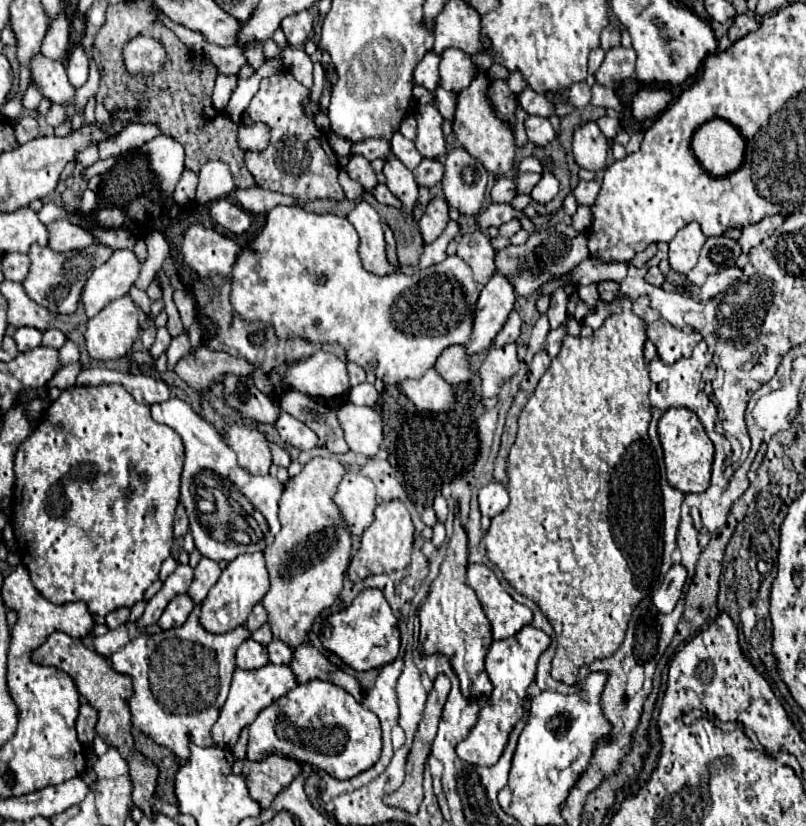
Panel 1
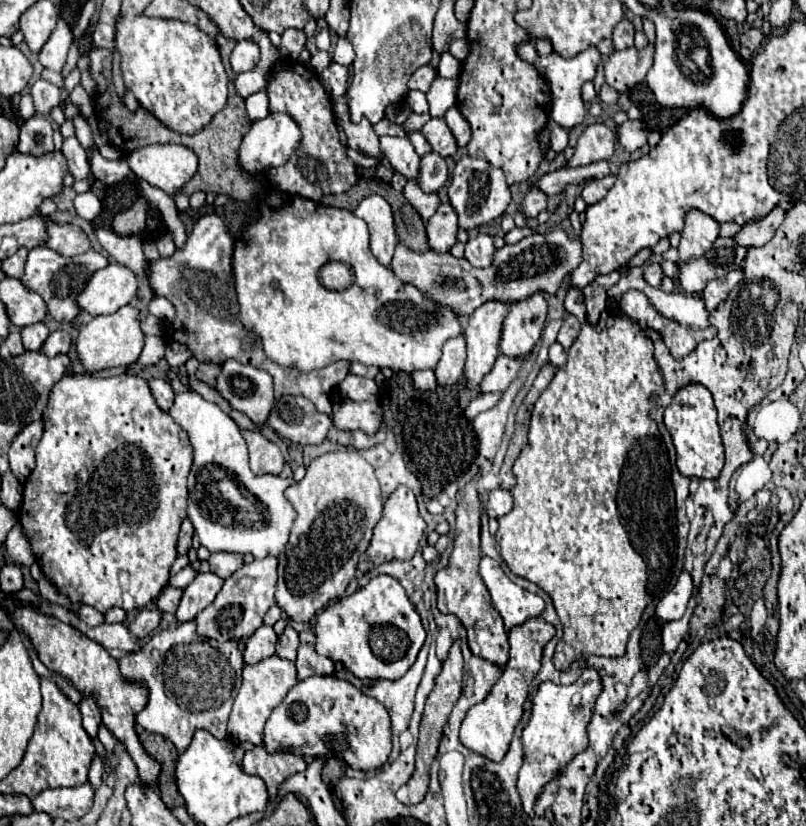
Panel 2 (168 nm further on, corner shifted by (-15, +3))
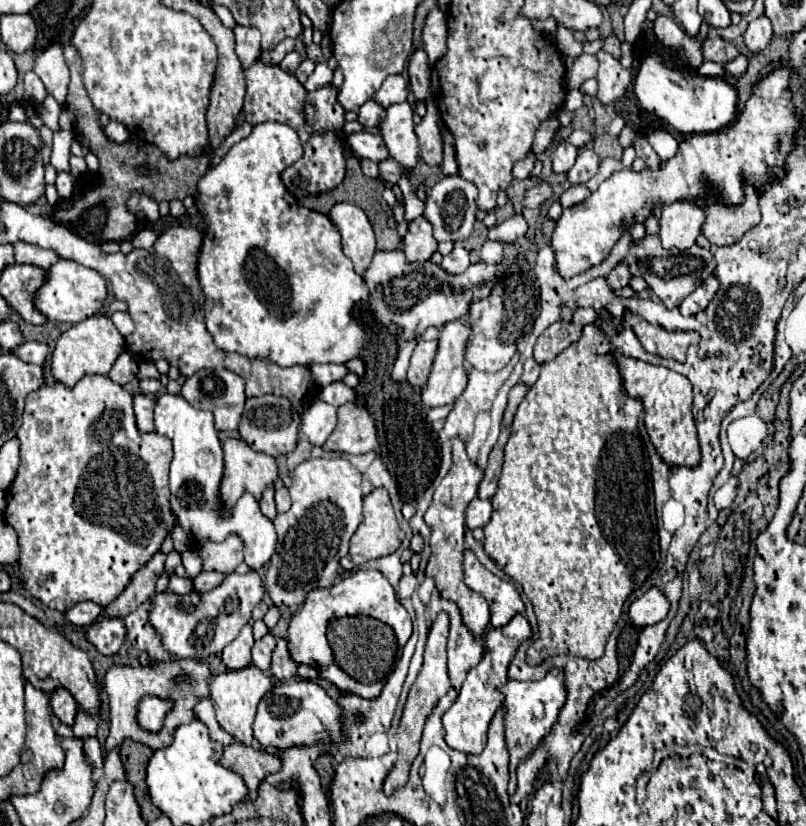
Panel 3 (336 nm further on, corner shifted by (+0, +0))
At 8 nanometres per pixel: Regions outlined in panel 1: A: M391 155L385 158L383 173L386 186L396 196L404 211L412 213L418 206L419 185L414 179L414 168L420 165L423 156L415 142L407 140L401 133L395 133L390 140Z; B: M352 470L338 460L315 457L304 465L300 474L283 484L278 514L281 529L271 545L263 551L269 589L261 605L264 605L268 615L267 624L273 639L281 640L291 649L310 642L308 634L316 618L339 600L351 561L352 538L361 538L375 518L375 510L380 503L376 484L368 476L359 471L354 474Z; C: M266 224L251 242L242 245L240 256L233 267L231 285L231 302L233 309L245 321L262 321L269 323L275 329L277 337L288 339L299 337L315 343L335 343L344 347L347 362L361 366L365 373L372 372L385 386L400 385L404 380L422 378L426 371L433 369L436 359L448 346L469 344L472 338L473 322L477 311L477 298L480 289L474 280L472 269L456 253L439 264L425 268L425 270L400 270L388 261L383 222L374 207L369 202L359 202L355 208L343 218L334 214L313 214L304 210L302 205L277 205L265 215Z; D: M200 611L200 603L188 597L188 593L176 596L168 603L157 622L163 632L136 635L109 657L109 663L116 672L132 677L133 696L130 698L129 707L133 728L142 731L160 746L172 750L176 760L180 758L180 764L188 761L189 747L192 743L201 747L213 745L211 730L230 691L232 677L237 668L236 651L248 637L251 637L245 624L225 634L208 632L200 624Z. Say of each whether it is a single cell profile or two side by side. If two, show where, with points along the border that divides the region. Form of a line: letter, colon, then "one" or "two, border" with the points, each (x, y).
A: two, border (391, 155), (393, 154), (397, 157), (412, 171)
B: two, border (348, 469), (339, 480), (332, 501), (339, 509), (346, 529), (352, 536)
C: two, border (347, 218), (359, 238), (357, 251), (361, 265), (377, 275), (385, 275), (398, 269)
D: two, border (196, 602), (182, 625), (163, 631)

